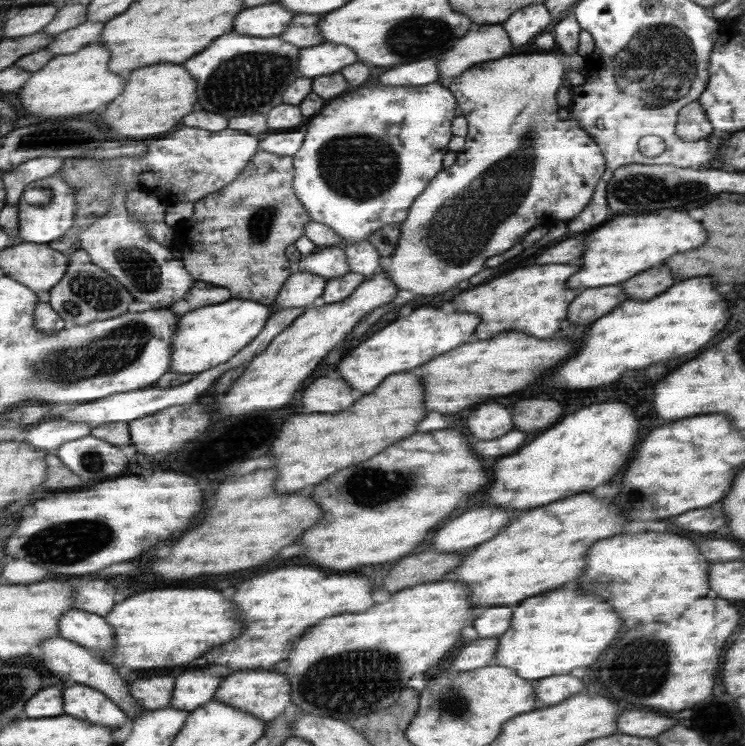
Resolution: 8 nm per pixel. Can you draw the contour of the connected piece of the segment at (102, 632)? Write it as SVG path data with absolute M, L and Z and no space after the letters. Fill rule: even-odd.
M72 608L60 616L60 634L62 638L92 651L104 660L106 653L114 647L112 624L103 616L86 612L84 609Z

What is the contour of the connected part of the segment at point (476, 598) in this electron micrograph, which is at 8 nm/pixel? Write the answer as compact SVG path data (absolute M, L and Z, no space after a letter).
M592 494L570 496L568 500L548 504L546 514L544 514L544 508L520 512L502 528L500 534L496 534L494 538L490 538L482 546L476 546L476 548L470 548L468 552L464 552L462 562L456 568L452 580L460 582L468 588L468 600L474 606L512 606L512 604L518 604L530 596L544 594L548 590L560 588L564 582L578 578L582 568L584 568L584 552L588 550L588 546L594 544L596 540L618 534L624 520L626 518L620 514L620 508L616 508L612 504L610 506L602 504L600 498L594 498Z

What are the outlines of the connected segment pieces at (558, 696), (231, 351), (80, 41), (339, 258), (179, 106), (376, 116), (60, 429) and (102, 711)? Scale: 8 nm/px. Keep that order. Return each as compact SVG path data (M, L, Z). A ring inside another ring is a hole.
M550 676L536 682L536 700L542 706L554 706L584 690L584 682L574 676Z
M228 300L226 304L211 304L178 316L176 334L172 336L172 372L200 374L236 356L260 335L272 312L270 305L252 300Z
M84 21L76 28L65 30L54 37L54 41L50 41L46 45L46 50L52 52L55 56L62 54L74 54L80 48L92 44L92 42L100 42L100 33L104 29L106 22L88 22Z
M344 247L340 248L318 248L312 254L302 255L302 260L296 266L300 272L312 272L324 278L344 276L348 272L348 262L344 256Z
M161 63L143 67L132 71L130 76L125 75L125 80L124 96L120 96L120 100L112 100L100 116L100 124L112 130L110 138L144 140L166 136L176 128L174 124L180 124L182 118L192 112L196 104L196 82L182 65Z
M440 82L428 84L426 86L366 86L366 88L360 88L352 94L346 94L334 102L330 102L328 106L322 108L322 112L318 116L314 116L312 120L307 121L308 124L304 128L304 140L299 151L292 157L295 165L296 172L296 188L300 188L300 200L304 200L304 204L308 204L308 212L312 212L312 221L325 224L336 231L338 236L342 237L342 242L357 243L358 241L364 241L368 238L368 235L372 235L374 231L380 230L380 228L389 225L402 223L407 215L410 214L410 208L419 198L420 195L428 187L428 184L440 170L444 170L442 166L442 158L446 156L448 152L448 142L452 138L450 134L450 126L452 126L452 120L456 116L456 96L452 93L451 89L448 90L448 85L440 86Z
M49 418L27 429L22 442L34 446L36 450L54 454L62 444L84 438L90 435L90 431L92 426L86 422L68 422L68 420Z
M74 683L64 688L64 714L86 720L90 724L120 728L126 722L123 709L99 689L88 685Z

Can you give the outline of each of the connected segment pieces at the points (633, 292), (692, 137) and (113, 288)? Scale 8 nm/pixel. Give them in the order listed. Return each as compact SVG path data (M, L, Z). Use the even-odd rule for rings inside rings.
M660 264L658 268L640 272L640 276L632 276L632 280L628 280L628 284L622 284L622 288L628 294L628 298L650 300L662 294L664 290L668 290L672 284L674 284L674 276L664 264Z
M692 101L680 109L676 119L676 134L682 140L698 142L702 138L709 138L713 131L714 125L708 120L707 113L698 101Z
M86 250L72 251L69 256L66 276L49 291L51 297L49 304L60 313L60 317L67 325L85 326L97 320L116 318L128 312L128 304L135 301L135 296L120 281L96 265Z

